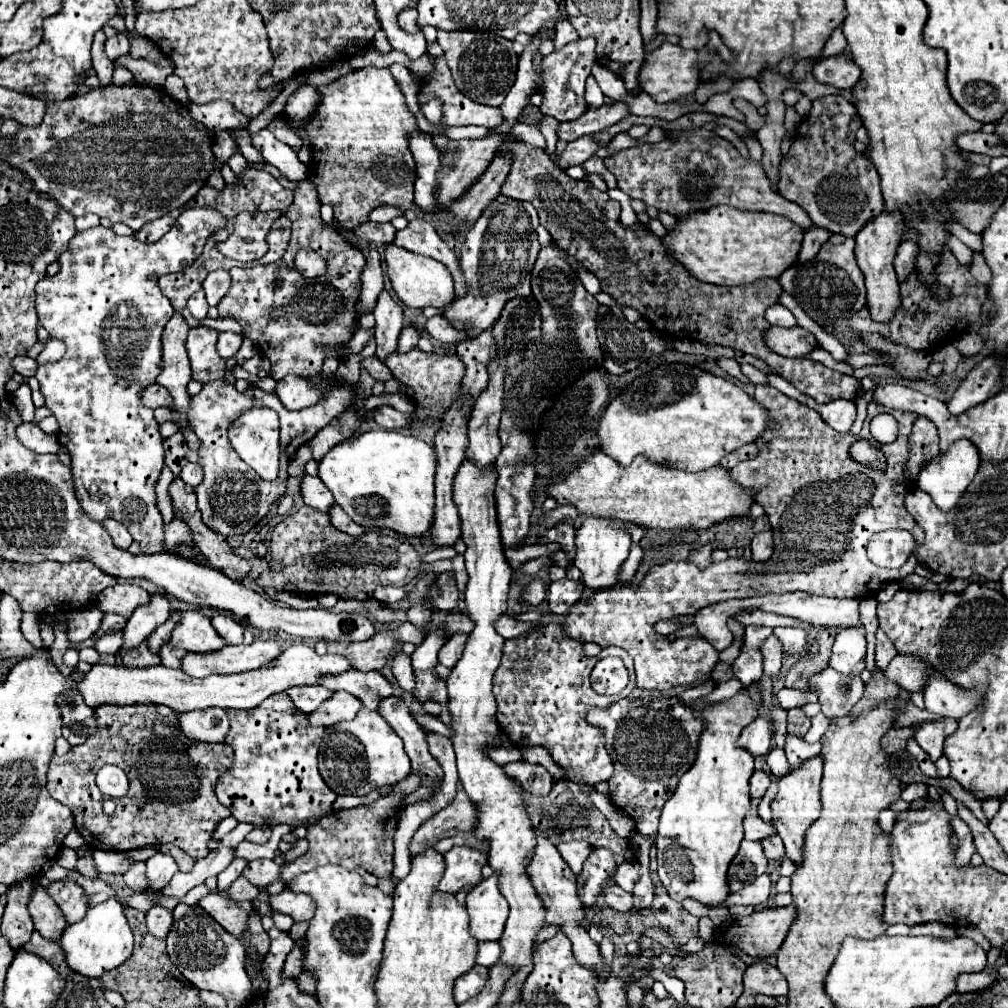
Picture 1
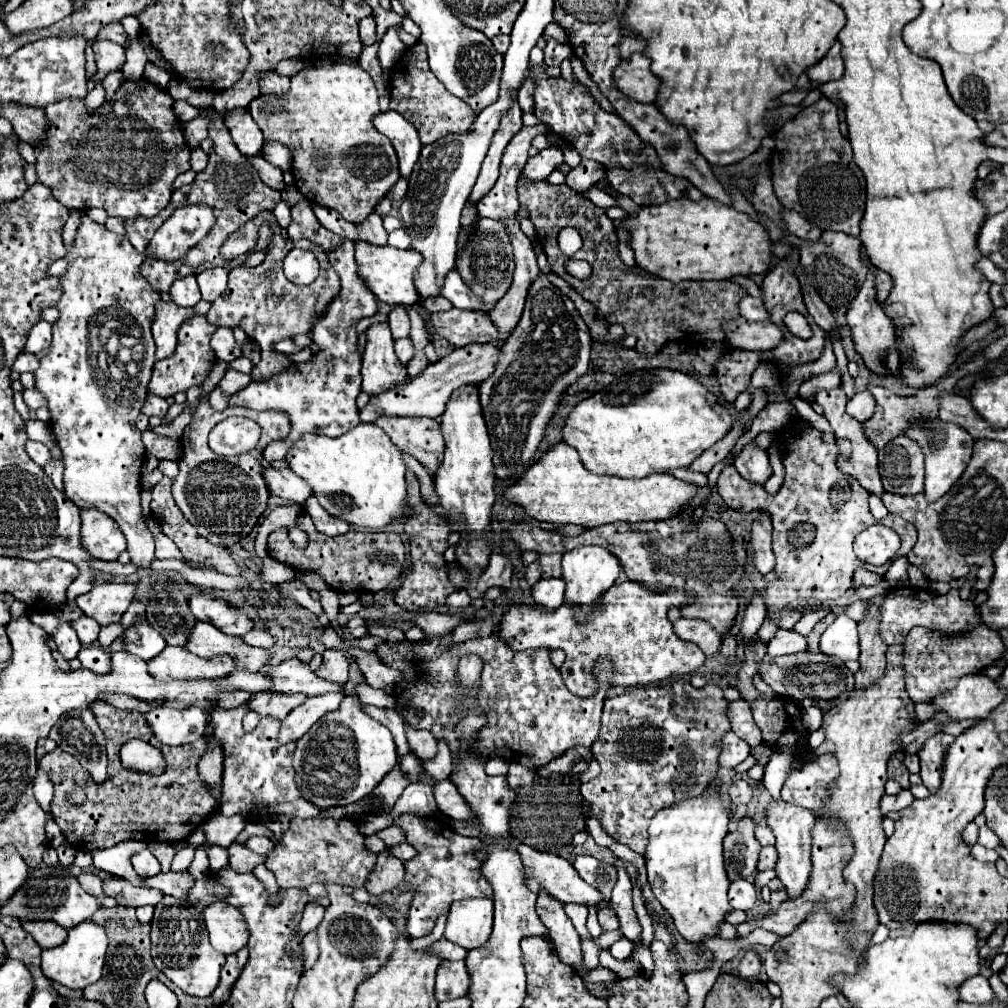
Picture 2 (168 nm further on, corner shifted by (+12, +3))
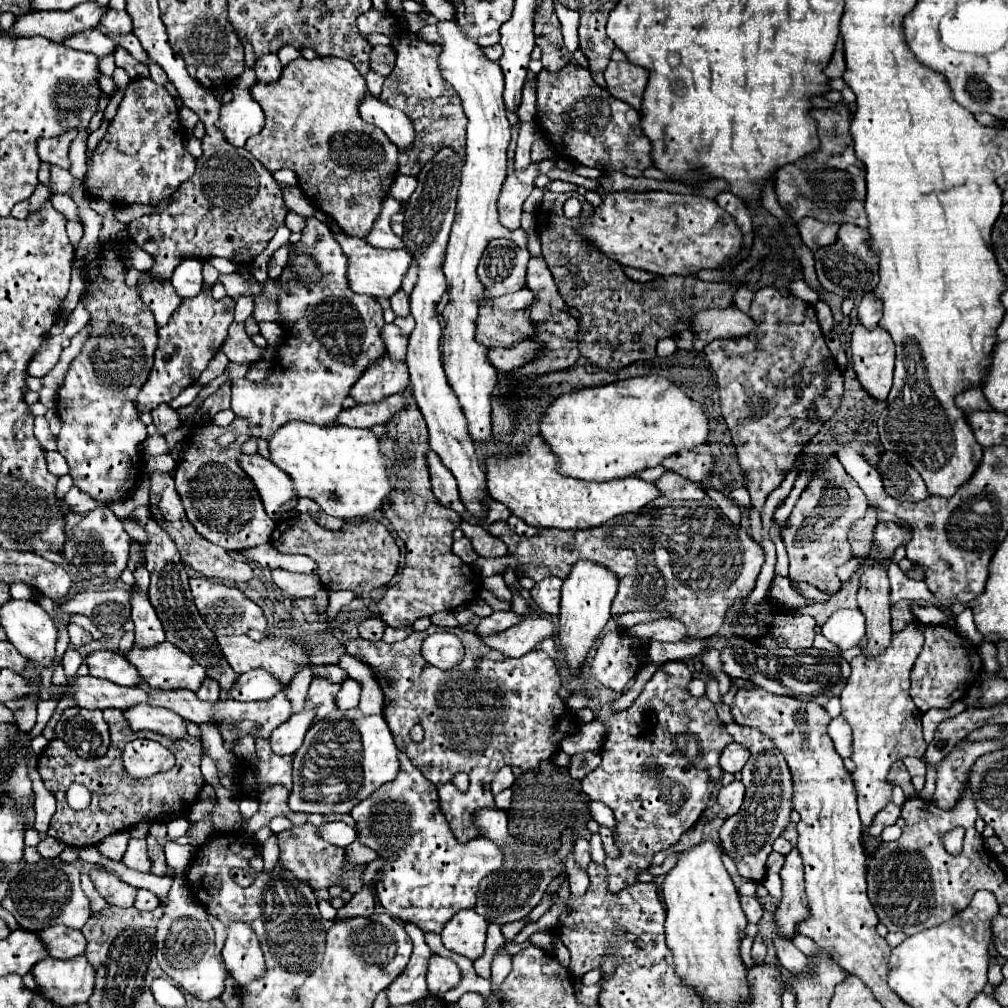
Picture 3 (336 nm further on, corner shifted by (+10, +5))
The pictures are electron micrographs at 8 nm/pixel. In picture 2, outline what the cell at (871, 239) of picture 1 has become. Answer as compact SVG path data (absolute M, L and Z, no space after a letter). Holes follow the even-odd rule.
M863 250L863 262L865 266L869 268L867 272L867 278L865 278L865 284L861 286L859 294L855 296L855 300L851 302L849 310L847 310L847 324L851 328L851 334L853 334L853 342L855 342L855 348L857 352L863 356L867 368L871 368L871 372L875 374L887 374L885 366L881 364L883 360L883 354L887 352L887 348L891 348L895 344L895 324L893 320L883 312L883 304L877 302L877 290L875 290L875 266L869 264L869 258L865 256L865 250Z

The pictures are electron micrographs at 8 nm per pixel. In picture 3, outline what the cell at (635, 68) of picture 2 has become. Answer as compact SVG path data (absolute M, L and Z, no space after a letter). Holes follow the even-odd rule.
M609 62L603 76L607 82L607 90L613 98L619 98L635 110L641 110L641 96L647 86L645 68L639 68L629 62Z

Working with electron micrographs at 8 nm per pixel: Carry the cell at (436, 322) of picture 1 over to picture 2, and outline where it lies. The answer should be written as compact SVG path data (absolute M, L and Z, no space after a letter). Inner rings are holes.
M445 310L429 316L433 330L453 346L467 346L471 342L485 342L499 338L497 328L485 312L475 310Z

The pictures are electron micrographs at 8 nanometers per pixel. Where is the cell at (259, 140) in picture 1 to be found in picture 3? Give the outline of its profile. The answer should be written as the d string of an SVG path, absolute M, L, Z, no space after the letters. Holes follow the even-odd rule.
M241 38L241 44L245 48L245 70L241 78L237 78L237 82L233 84L233 100L221 106L221 116L217 120L217 130L221 130L227 142L237 148L243 148L251 136L257 136L263 130L265 122L261 106L257 106L257 102L249 96L249 86L257 82L253 68L253 46L249 46L245 38Z

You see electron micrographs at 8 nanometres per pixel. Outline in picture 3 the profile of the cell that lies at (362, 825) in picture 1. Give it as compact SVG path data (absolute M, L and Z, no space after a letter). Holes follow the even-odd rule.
M313 824L293 826L291 830L285 830L279 834L279 848L281 848L281 866L291 870L297 878L305 880L313 890L329 888L333 884L343 884L347 892L357 894L361 890L361 874L363 868L345 870L345 850L335 848L327 844L323 838L317 836L317 828Z

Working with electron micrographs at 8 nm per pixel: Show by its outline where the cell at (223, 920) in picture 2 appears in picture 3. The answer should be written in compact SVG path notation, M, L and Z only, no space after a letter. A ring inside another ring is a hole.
M243 922L229 924L227 934L229 936L223 948L223 962L239 986L247 986L265 974L265 960L257 934Z

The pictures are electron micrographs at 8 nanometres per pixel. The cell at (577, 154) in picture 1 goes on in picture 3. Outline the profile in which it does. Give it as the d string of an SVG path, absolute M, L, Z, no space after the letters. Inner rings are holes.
M533 162L527 170L513 172L503 182L503 190L497 200L497 210L499 210L501 224L507 230L521 228L521 212L523 212L521 206L527 200L527 196L531 194L533 180L537 176L539 176L539 170L537 170L537 164Z

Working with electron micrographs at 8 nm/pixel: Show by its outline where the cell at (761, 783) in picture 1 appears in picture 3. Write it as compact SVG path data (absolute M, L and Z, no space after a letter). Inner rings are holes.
M731 782L731 784L723 786L717 796L717 802L723 810L717 816L727 820L729 816L737 814L737 810L741 808L741 802L743 802L743 794L745 794L745 786L741 782Z

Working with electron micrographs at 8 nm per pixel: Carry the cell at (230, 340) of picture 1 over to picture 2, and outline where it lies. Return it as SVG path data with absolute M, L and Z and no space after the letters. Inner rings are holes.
M217 328L217 332L211 338L211 348L217 354L217 360L231 362L241 356L241 348L237 346L231 328Z

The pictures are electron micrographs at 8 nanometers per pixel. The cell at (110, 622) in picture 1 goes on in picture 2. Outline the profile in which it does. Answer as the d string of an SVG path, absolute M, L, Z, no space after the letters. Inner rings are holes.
M83 616L83 618L75 620L75 622L71 622L71 626L75 628L81 644L91 644L91 642L95 642L97 636L99 636L99 630L101 630L101 626L95 624L95 620L91 620L89 616Z

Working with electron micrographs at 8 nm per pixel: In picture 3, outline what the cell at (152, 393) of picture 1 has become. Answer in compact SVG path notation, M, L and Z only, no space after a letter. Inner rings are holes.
M161 404L159 408L155 408L151 412L151 416L153 416L153 424L157 426L157 432L161 436L167 436L169 432L173 432L181 424L181 416L167 404Z

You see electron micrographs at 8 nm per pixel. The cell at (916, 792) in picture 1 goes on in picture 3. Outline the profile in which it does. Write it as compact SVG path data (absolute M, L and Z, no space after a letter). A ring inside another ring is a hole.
M889 802L877 816L875 816L875 820L871 822L871 828L869 830L865 830L863 832L863 836L867 834L867 836L871 836L871 838L881 838L881 832L883 832L883 828L885 826L893 826L895 824L895 820L899 818L899 814L901 814L901 806L895 806L893 802Z

